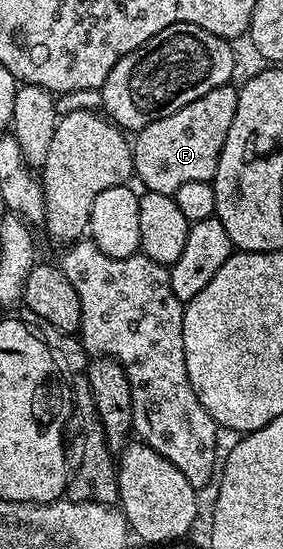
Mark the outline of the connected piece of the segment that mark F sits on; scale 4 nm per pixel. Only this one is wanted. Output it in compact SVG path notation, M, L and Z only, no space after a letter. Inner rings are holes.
M233 84L220 86L207 92L207 96L199 96L199 100L191 100L179 112L171 112L171 116L136 131L131 142L136 181L141 181L145 190L171 195L179 184L191 184L191 180L212 183L231 120L235 120L237 91Z

